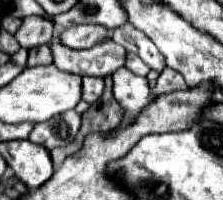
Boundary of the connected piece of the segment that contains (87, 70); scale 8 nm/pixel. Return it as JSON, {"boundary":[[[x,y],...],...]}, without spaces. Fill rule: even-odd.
{"boundary":[[[56,34],[48,46],[52,50],[56,68],[80,76],[102,76],[102,78],[110,76],[114,70],[124,66],[124,56],[126,56],[126,50],[114,44],[112,40],[94,44],[92,48],[72,50],[64,46],[60,42],[60,36]]]}

